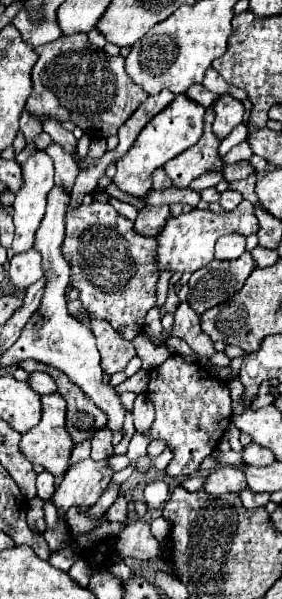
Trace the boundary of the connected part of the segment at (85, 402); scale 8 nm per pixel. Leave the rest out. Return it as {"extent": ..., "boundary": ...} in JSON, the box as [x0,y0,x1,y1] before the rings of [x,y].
{"extent":[18,359,106,443],"boundary":[[[32,359],[18,363],[18,367],[22,367],[28,373],[44,371],[44,373],[52,375],[52,379],[58,383],[58,393],[68,403],[66,429],[70,431],[70,435],[76,443],[90,439],[94,435],[94,431],[98,431],[106,425],[106,413],[102,409],[98,409],[94,405],[94,401],[88,395],[84,395],[80,391],[80,387],[70,383],[70,379],[66,375],[62,375],[62,371],[58,371],[56,367],[50,367],[46,363],[38,363],[38,361],[32,361]]]}

